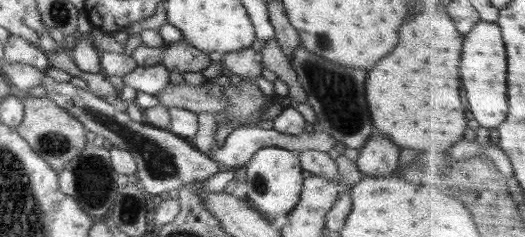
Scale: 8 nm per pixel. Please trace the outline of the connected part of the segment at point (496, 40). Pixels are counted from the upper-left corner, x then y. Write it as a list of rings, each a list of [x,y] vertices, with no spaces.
[[[480,21],[476,29],[468,35],[464,49],[464,81],[470,97],[470,107],[476,113],[476,119],[488,127],[500,127],[508,119],[508,49],[502,35],[502,27],[498,23]]]

